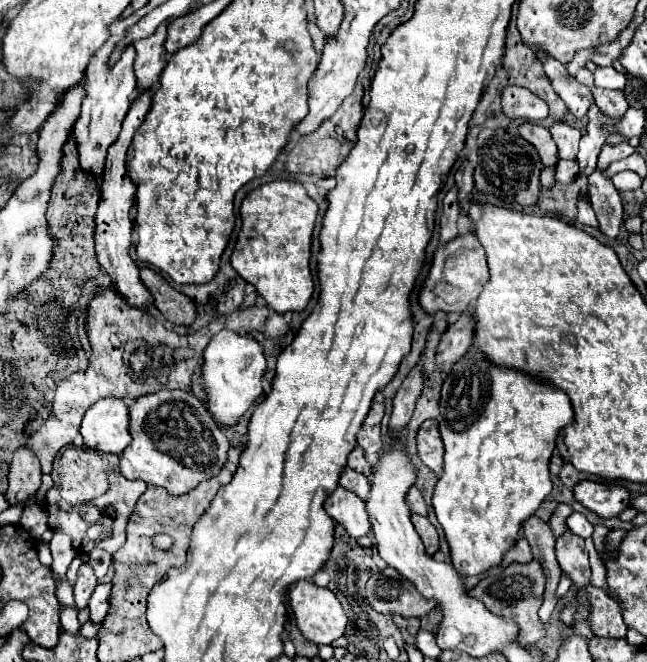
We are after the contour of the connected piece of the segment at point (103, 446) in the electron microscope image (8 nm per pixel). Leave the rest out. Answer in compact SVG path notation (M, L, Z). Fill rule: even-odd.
M117 398L99 400L85 412L81 436L91 450L121 454L131 442L129 406Z

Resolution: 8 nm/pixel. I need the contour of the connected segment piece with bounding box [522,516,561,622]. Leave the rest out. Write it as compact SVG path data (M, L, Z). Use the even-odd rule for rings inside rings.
M531 516L529 520L525 520L522 524L522 530L527 542L531 544L533 558L541 564L541 568L545 572L545 578L547 578L545 602L539 608L541 622L547 622L553 608L555 608L555 604L557 604L555 590L557 590L557 584L561 580L561 568L555 560L555 536L553 536L549 524L539 520L537 516Z

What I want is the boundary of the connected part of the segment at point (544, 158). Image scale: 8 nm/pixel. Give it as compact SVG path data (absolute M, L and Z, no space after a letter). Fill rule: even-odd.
M525 122L519 128L519 134L537 148L543 168L555 168L557 166L557 162L559 162L557 146L555 146L555 142L553 142L547 128L543 128L539 124L533 124L533 122Z

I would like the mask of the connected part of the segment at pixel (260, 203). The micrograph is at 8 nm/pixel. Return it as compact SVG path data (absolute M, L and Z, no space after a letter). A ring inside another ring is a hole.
M279 180L249 192L241 204L241 232L231 254L231 266L253 284L277 314L301 312L309 304L315 284L309 268L311 236L317 220L317 204L299 182Z

